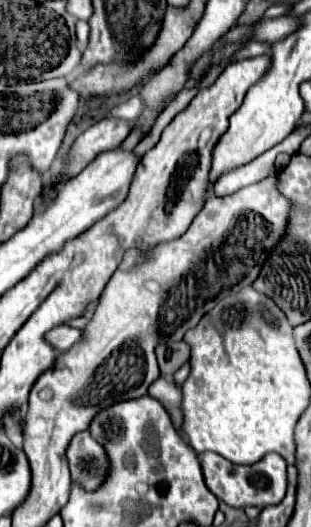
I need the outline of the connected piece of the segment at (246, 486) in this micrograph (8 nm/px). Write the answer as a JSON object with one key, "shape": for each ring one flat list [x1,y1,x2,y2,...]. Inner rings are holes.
{"shape":[[201,453,199,455,199,463,203,469,203,477,205,483,209,487,209,491,221,499,223,503,231,505,231,507,269,507,269,505,277,505,283,501,285,491,287,491,287,463,283,457,269,453,267,457,263,457,263,461,255,463,255,465,235,465,227,459,223,459,217,453]]}

